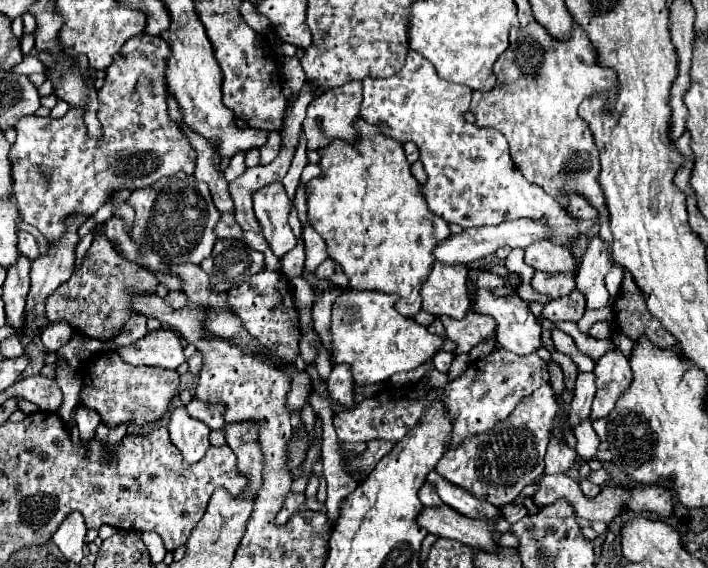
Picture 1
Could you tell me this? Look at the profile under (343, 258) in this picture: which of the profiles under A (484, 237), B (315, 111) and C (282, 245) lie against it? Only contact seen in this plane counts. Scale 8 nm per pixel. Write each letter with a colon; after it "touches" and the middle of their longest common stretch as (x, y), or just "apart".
A: touches (437, 245)
B: touches (344, 139)
C: apart

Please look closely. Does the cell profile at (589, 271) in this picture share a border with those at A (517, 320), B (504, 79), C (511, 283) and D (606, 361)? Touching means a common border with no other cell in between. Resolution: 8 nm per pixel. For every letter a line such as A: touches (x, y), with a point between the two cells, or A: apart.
A: apart
B: touches (605, 243)
C: apart
D: apart

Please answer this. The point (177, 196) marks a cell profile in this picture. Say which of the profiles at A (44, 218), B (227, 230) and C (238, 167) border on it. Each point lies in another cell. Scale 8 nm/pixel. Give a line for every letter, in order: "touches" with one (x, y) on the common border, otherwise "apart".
A: touches (162, 178)
B: touches (216, 225)
C: apart

